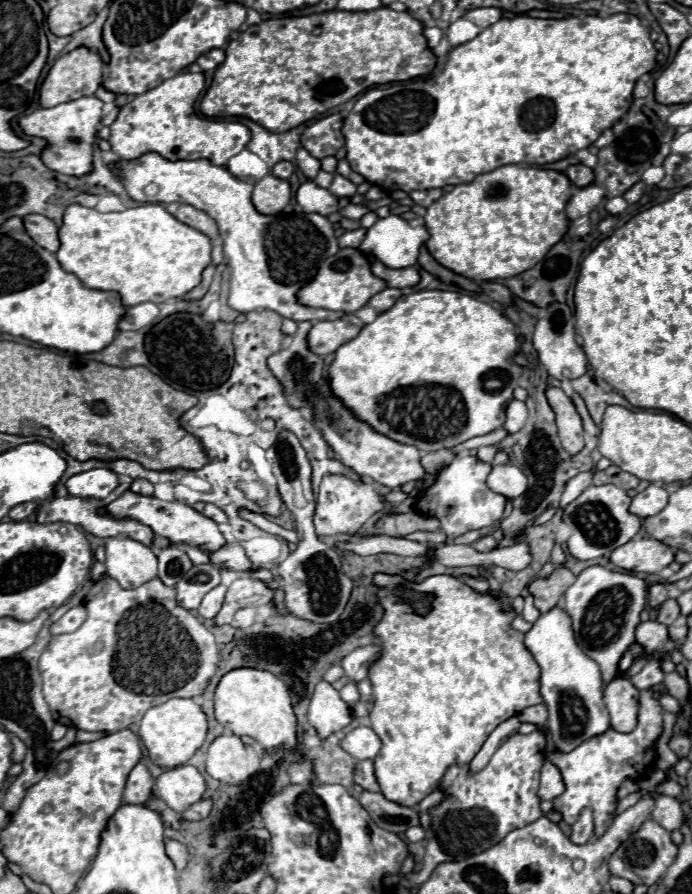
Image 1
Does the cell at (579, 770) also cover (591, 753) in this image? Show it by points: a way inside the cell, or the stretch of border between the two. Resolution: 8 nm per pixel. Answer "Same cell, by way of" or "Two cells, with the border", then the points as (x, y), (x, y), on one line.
Same cell, by way of (588, 762)

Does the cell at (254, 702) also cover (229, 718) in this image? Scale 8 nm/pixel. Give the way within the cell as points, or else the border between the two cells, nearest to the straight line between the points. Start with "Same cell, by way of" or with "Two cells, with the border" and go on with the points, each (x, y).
Same cell, by way of (241, 707)

